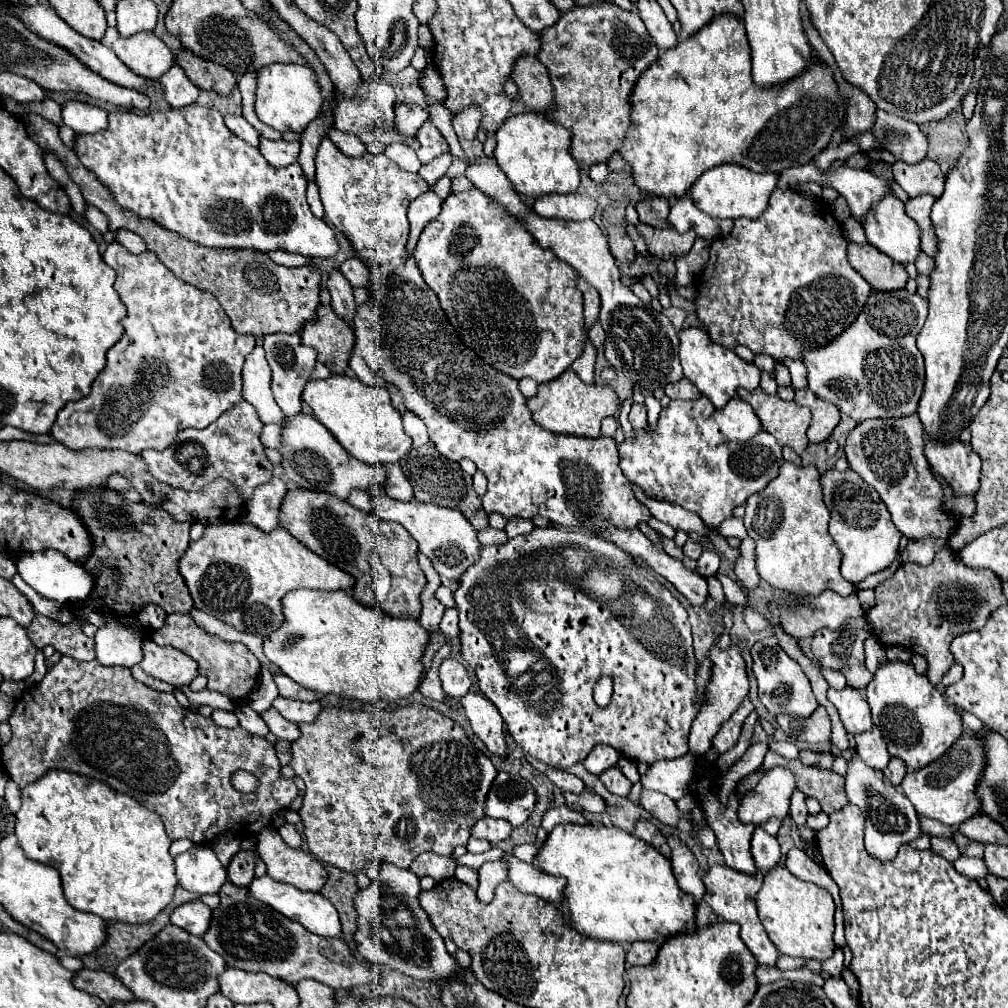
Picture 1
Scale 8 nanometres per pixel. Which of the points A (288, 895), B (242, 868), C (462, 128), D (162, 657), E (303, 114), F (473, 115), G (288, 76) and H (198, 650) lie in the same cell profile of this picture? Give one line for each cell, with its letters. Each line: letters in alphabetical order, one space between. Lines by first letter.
A
B
C F
D
E G
H

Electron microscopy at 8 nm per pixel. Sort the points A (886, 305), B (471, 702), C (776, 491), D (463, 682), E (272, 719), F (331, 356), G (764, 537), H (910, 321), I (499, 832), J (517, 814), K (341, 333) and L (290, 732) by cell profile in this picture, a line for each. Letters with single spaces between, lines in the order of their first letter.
A H
B
C G
D
E L
F K
I
J

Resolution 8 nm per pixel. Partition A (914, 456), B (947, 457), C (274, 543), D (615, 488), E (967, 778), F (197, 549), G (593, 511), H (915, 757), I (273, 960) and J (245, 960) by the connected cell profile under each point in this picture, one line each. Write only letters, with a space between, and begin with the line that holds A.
A
B
C F
D G
E
H
I J

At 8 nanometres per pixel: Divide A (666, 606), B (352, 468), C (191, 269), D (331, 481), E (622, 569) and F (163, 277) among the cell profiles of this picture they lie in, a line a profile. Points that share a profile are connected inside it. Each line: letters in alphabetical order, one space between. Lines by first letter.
A E
B D
C
F

